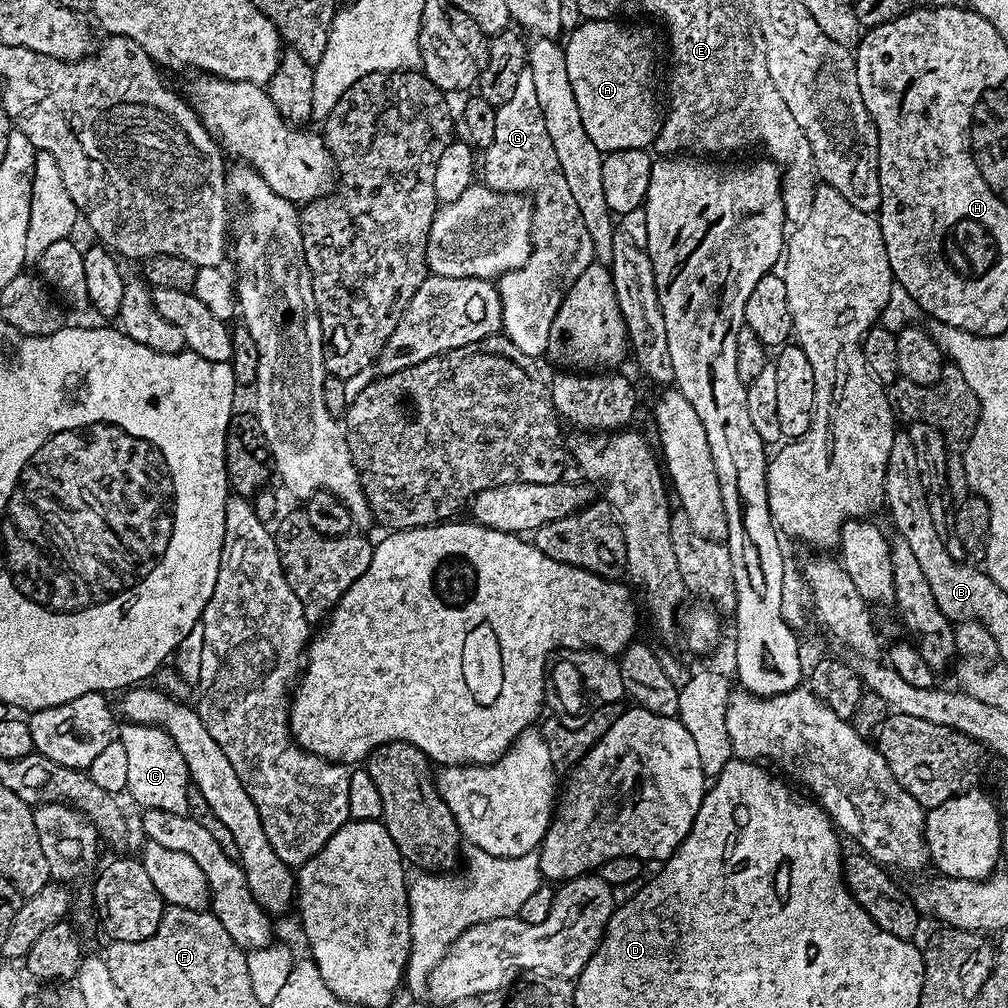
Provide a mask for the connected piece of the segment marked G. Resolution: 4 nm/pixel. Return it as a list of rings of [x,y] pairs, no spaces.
[[[525,70],[518,73],[518,82],[514,82],[514,90],[510,94],[510,98],[506,98],[506,102],[496,108],[496,117],[494,118],[494,136],[487,148],[483,149],[482,156],[484,156],[484,176],[482,176],[483,183],[488,187],[493,188],[495,192],[518,192],[528,197],[532,202],[532,249],[528,256],[522,262],[520,268],[515,268],[509,272],[503,272],[495,281],[496,293],[500,295],[500,327],[503,335],[508,335],[508,340],[521,352],[524,356],[540,356],[550,344],[551,325],[553,318],[556,316],[556,311],[560,309],[560,304],[564,300],[564,296],[568,293],[574,281],[579,278],[582,273],[592,263],[594,263],[594,245],[592,236],[588,232],[588,228],[584,225],[584,221],[580,219],[580,211],[576,203],[570,198],[570,188],[566,186],[566,180],[562,174],[562,168],[558,166],[558,156],[554,154],[554,146],[550,142],[550,138],[546,134],[546,122],[542,118],[542,106],[538,106],[538,100],[535,94],[534,78],[531,72]]]

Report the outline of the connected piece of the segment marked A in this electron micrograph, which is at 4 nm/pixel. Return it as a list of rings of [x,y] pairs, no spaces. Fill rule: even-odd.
[[[615,19],[611,20],[589,20],[581,23],[579,26],[571,29],[572,36],[566,43],[564,48],[564,61],[566,62],[566,74],[570,80],[570,86],[574,92],[574,98],[578,104],[582,126],[586,130],[586,134],[590,138],[590,142],[594,142],[594,146],[599,148],[601,153],[621,152],[630,148],[647,149],[652,141],[656,139],[656,130],[658,127],[658,112],[656,116],[656,48],[652,45],[652,40],[640,28],[631,28],[628,24],[616,24]]]

